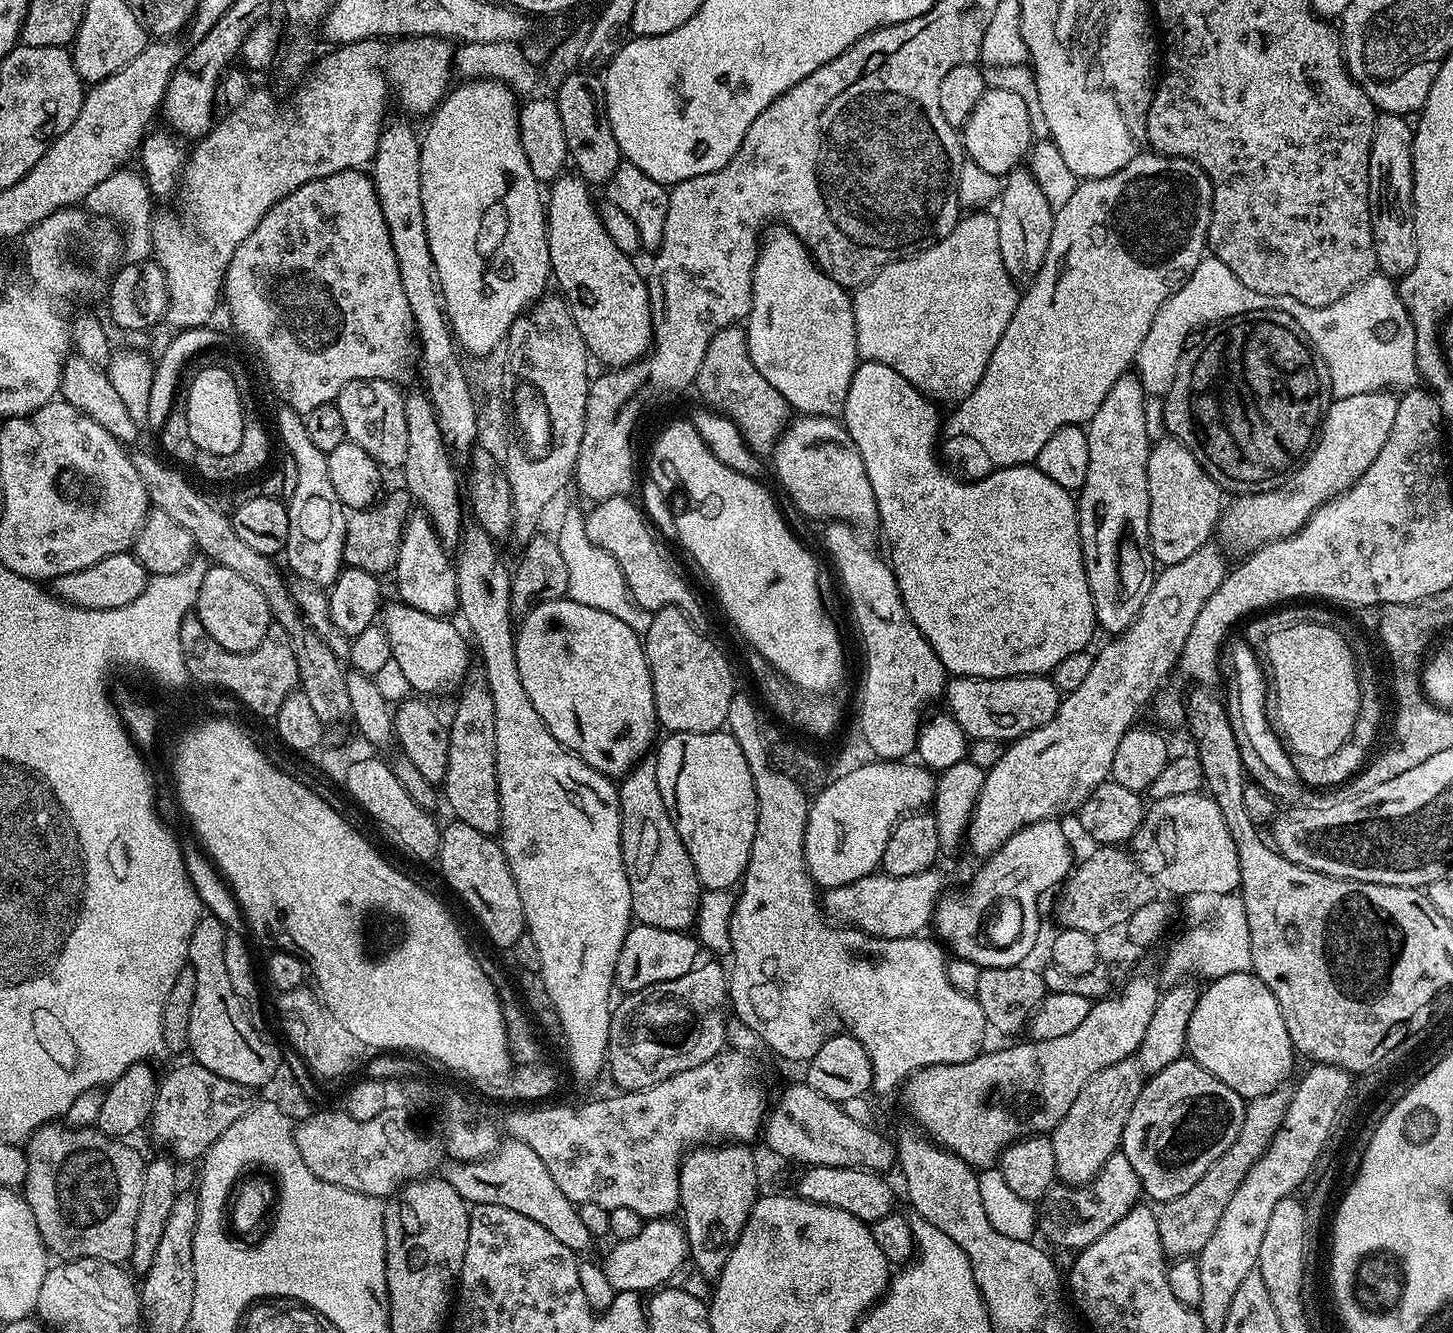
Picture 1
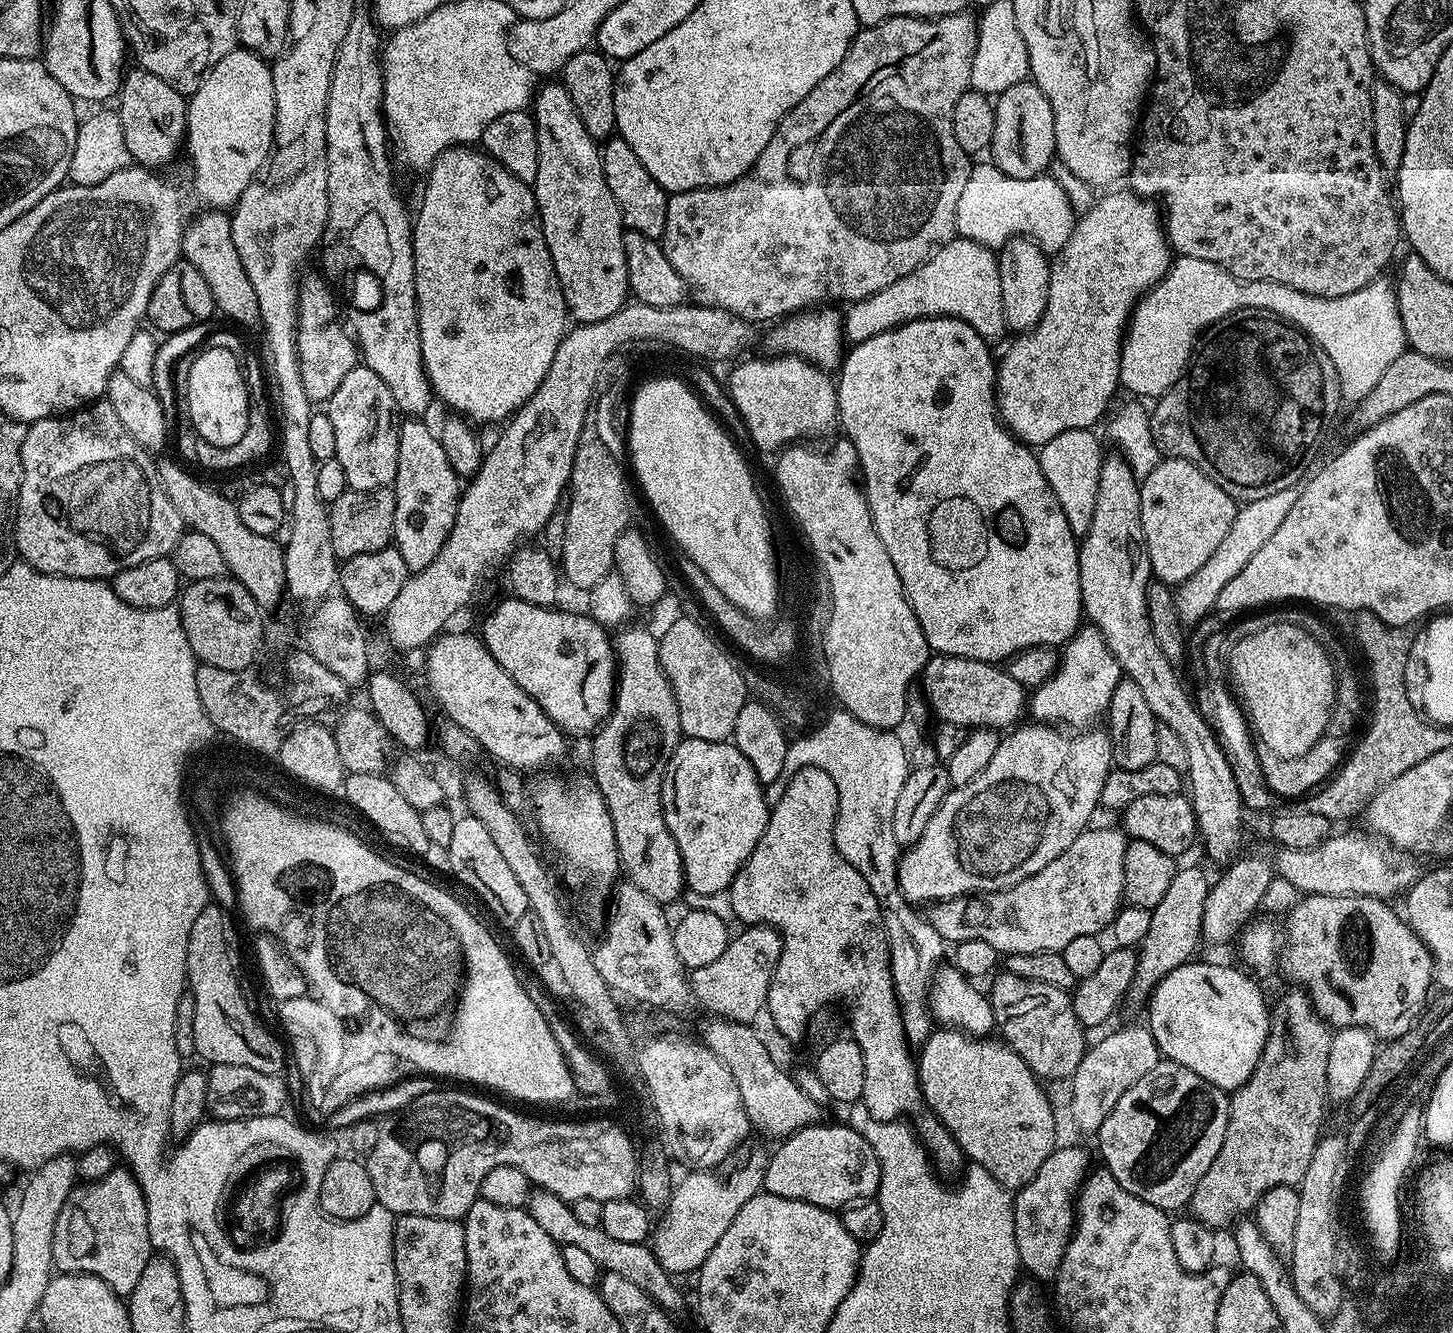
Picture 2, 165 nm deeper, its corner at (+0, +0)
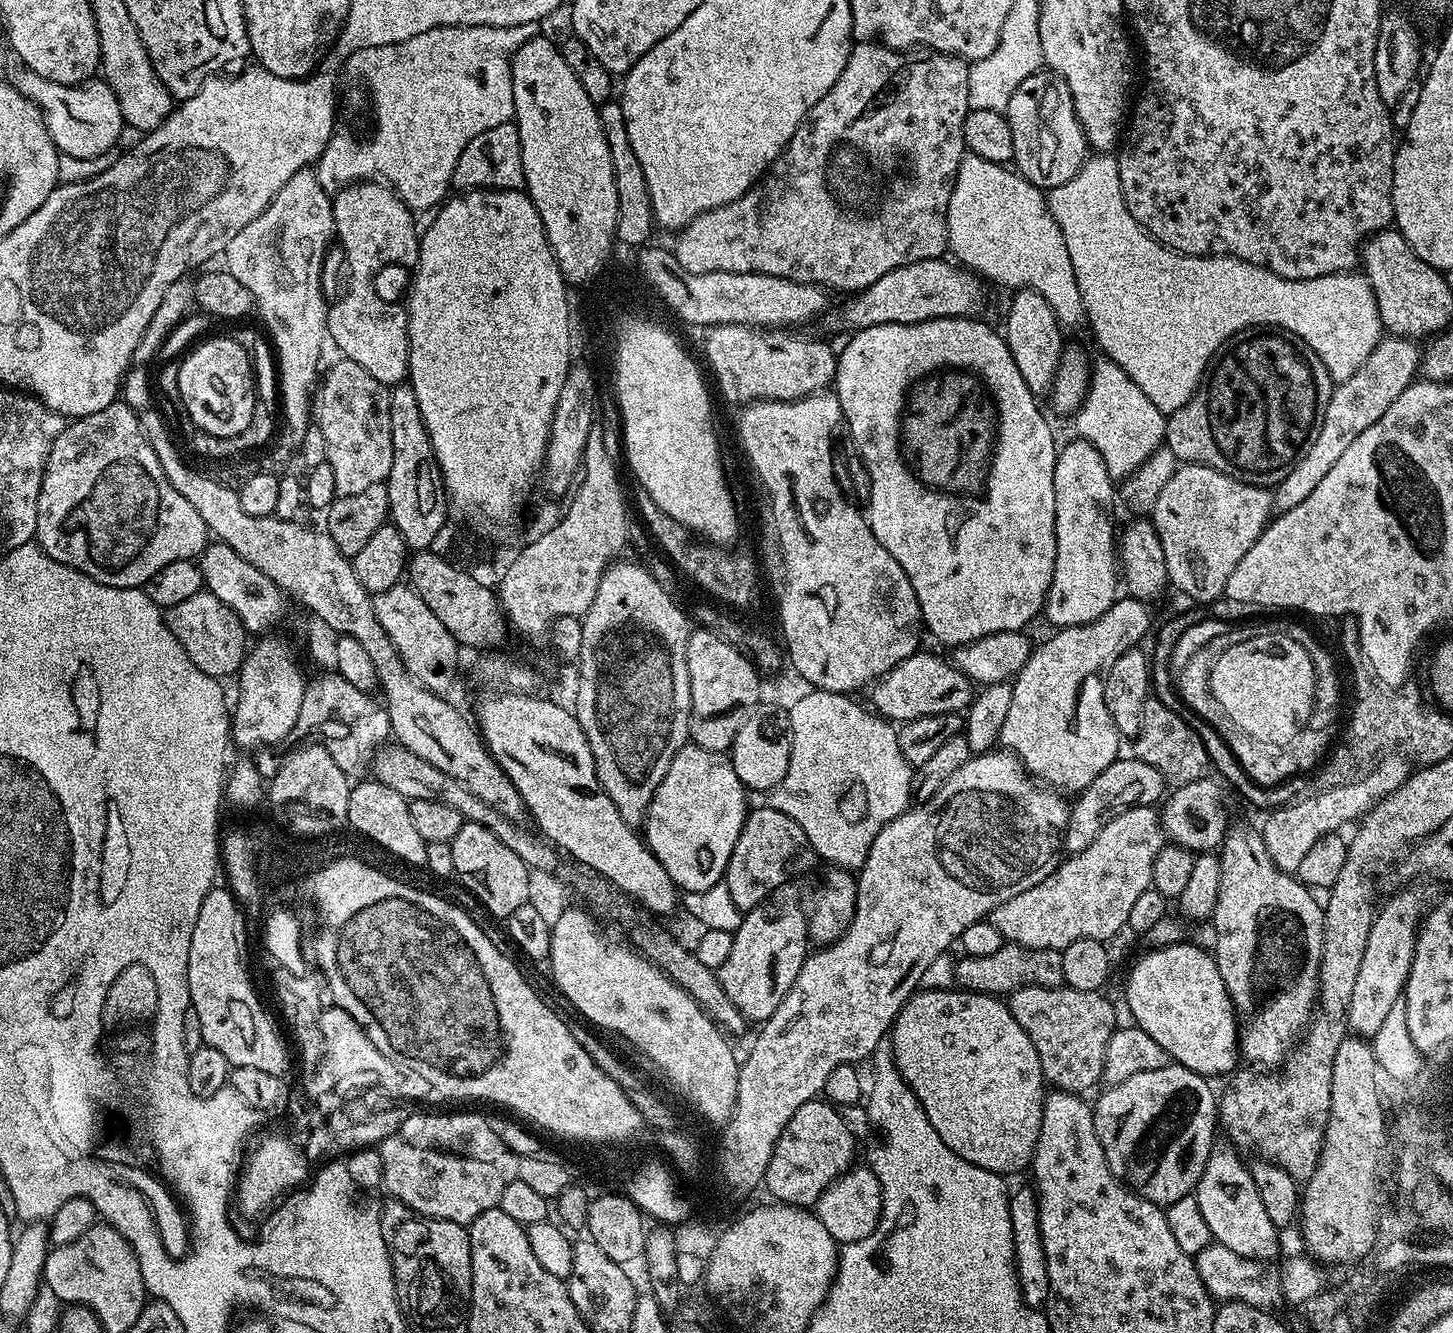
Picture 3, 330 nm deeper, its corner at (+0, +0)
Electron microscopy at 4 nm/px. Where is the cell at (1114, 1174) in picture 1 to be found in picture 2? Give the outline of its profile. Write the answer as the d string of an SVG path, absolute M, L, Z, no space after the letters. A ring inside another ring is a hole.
M1060 1146L1050 1154L1050 1158L1046 1158L1046 1162L1042 1162L1038 1174L1034 1174L1034 1178L1015 1193L1012 1201L1014 1242L1018 1246L1023 1271L1029 1272L1033 1281L1051 1281L1060 1269L1068 1239L1076 1227L1074 1201L1089 1171L1086 1149Z

